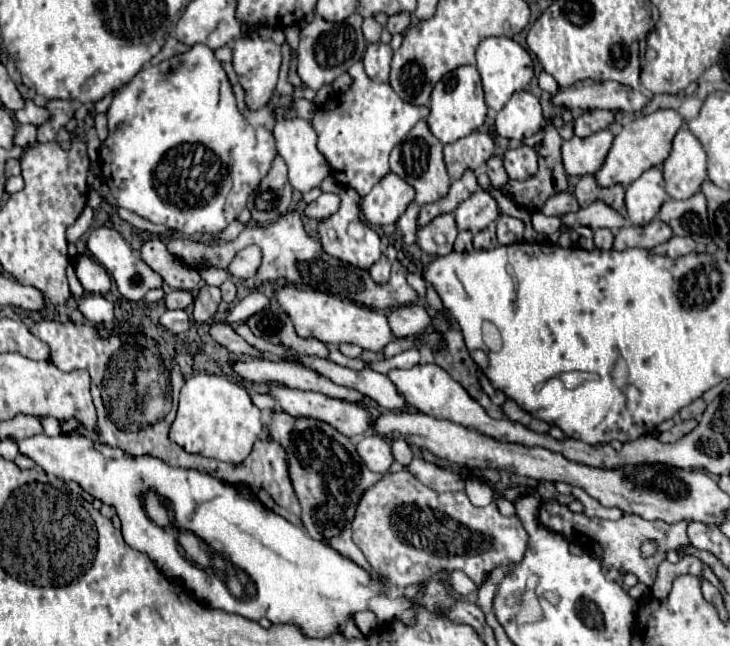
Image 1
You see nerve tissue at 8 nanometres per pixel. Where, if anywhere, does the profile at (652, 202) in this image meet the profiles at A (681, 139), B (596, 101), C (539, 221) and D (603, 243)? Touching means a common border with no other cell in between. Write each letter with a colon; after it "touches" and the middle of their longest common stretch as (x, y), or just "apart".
A: touches (664, 182)
B: apart
C: apart
D: apart

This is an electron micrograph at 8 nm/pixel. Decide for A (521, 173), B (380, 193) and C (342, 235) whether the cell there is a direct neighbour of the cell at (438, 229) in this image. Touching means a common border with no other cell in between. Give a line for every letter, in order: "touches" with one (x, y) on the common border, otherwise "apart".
A: apart
B: apart
C: apart

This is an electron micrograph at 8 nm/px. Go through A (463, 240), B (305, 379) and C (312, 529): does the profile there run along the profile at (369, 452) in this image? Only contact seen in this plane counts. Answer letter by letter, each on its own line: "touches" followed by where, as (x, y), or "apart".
A: apart
B: apart
C: touches (364, 462)

